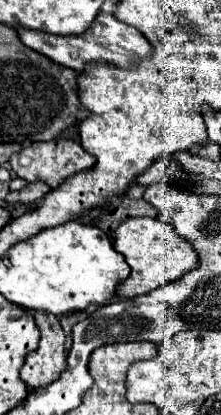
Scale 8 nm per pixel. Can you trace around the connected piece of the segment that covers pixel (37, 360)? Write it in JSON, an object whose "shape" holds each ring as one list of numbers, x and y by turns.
{"shape":[[42,310,28,312,34,316,42,336,38,348,26,356,26,362,22,366,22,380,36,390,54,382,58,374,66,368,66,338,58,316]]}

